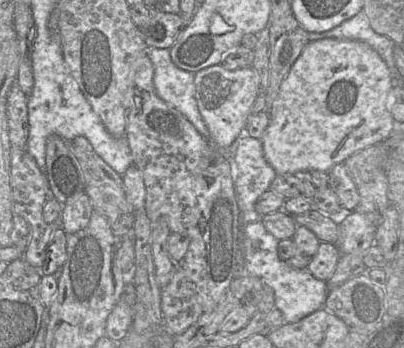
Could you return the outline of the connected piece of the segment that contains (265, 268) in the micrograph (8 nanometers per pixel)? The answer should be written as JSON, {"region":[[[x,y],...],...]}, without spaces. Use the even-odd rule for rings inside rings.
{"region":[[[262,232],[263,240],[259,242],[261,256],[257,258],[257,276],[274,292],[274,305],[281,311],[285,323],[296,323],[311,313],[323,308],[328,295],[327,282],[314,277],[306,268],[296,269],[279,259],[278,242],[271,233]]]}

